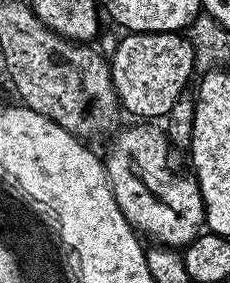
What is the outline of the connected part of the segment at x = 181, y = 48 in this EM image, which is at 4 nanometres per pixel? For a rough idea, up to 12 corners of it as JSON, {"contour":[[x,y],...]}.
{"contour":[[177,31],[124,34],[110,56],[119,106],[167,117],[188,90],[193,47]]}

